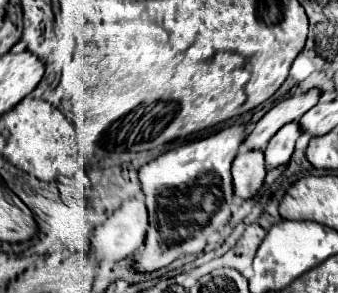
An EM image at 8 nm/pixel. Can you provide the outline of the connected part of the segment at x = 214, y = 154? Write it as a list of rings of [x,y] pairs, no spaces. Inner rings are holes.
[[[225,127],[215,135],[189,143],[179,149],[171,149],[151,163],[139,167],[139,183],[145,195],[149,213],[149,231],[145,245],[133,257],[133,269],[137,273],[155,273],[181,255],[201,253],[207,245],[207,231],[217,229],[229,221],[231,191],[231,161],[239,151],[245,127]]]

